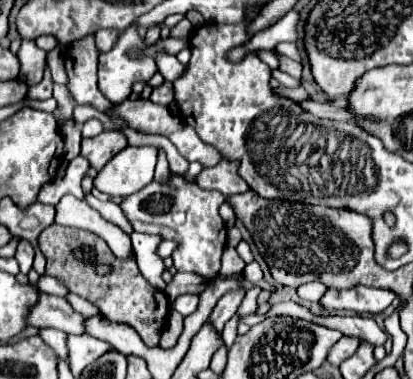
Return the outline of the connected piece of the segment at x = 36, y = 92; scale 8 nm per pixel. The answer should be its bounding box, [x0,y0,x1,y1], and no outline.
[25,70,53,100]

